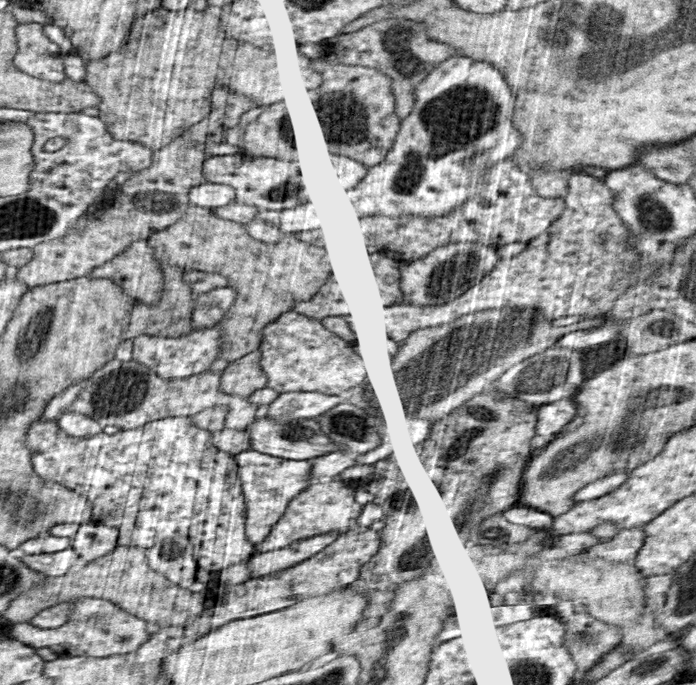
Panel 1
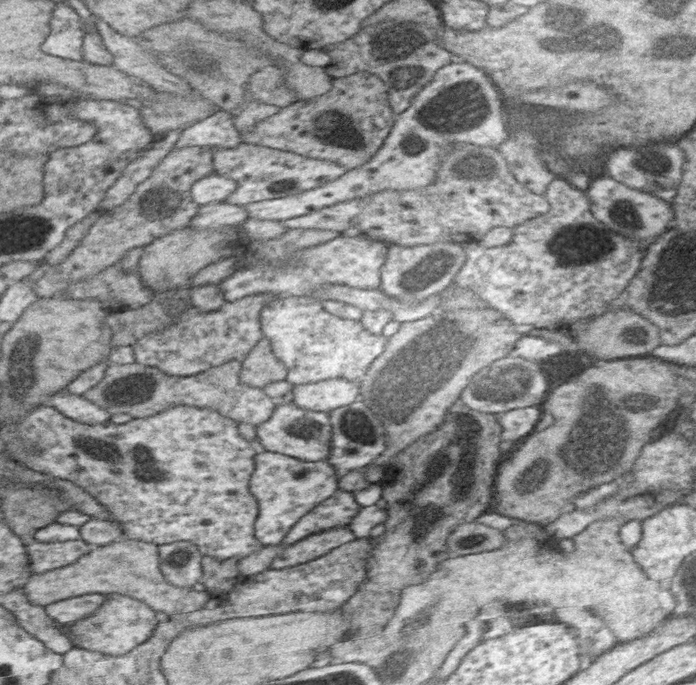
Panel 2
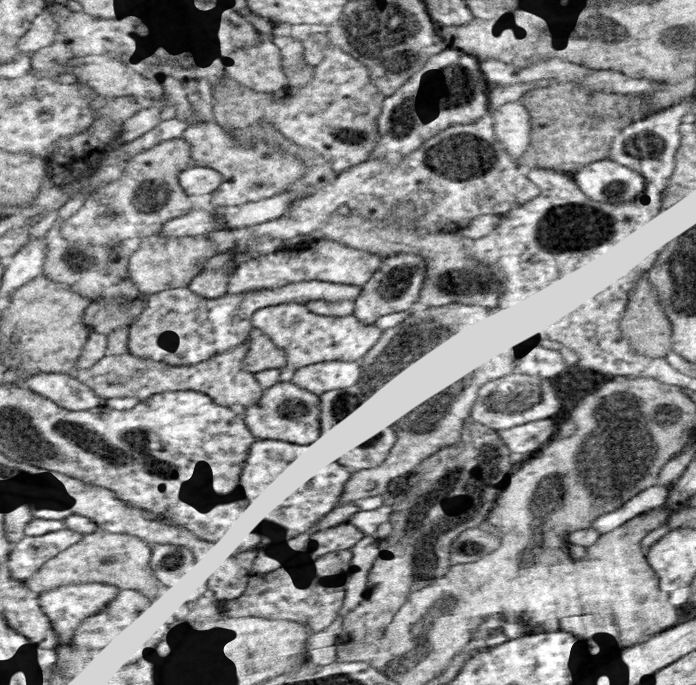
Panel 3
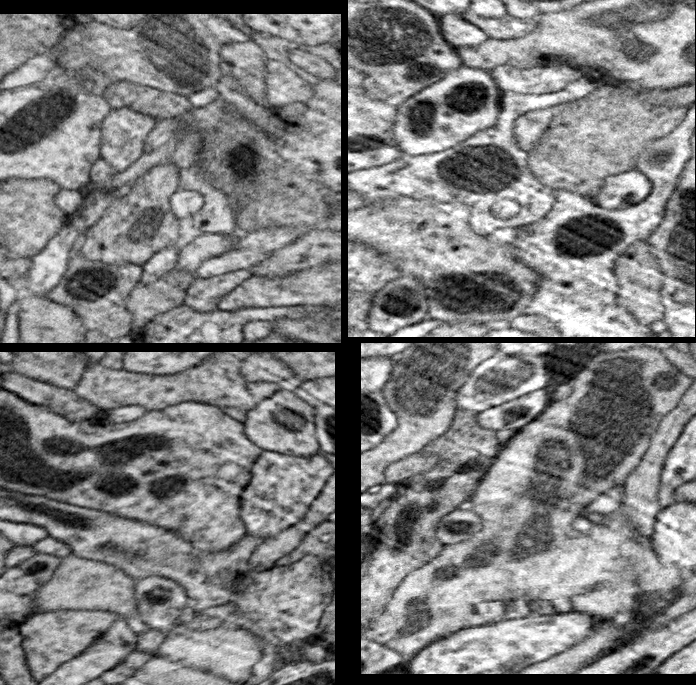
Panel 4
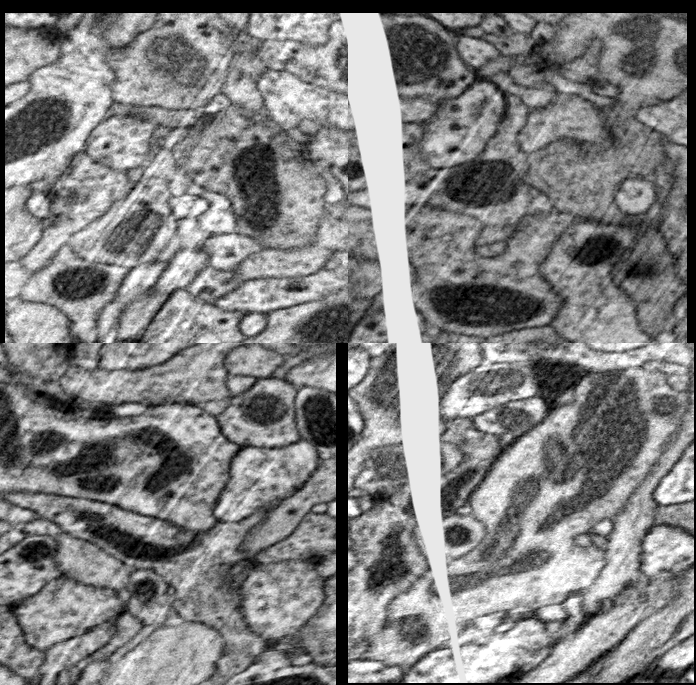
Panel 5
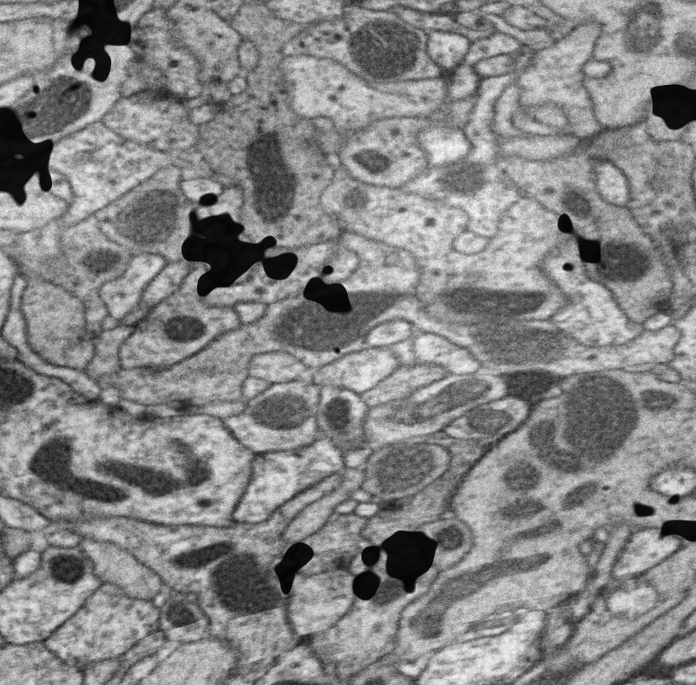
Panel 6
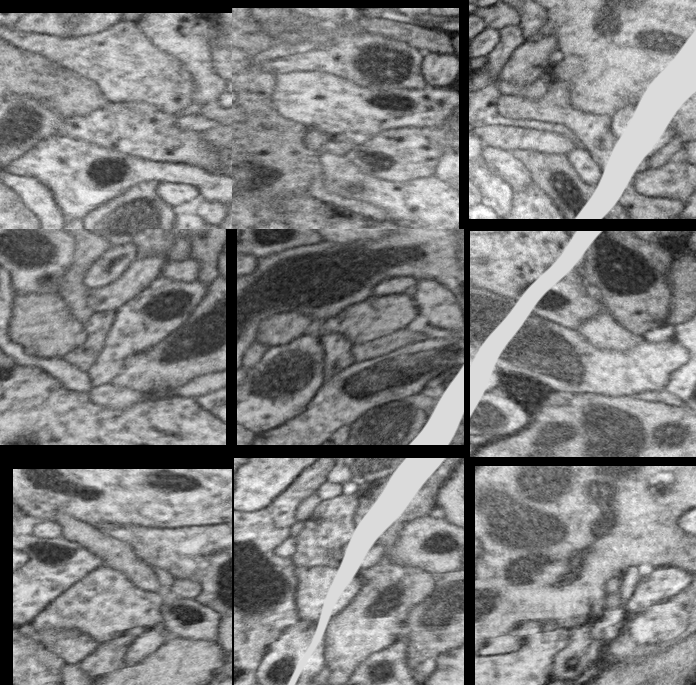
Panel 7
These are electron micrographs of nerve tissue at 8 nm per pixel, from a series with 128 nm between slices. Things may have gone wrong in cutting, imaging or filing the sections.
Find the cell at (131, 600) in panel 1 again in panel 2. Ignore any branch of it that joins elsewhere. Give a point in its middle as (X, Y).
(132, 568)

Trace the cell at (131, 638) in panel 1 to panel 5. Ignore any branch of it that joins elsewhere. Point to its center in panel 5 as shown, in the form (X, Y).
(66, 656)

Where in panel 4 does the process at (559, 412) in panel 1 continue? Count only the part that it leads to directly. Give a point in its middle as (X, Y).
(517, 413)

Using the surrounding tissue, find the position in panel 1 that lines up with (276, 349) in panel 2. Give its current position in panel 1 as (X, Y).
(264, 357)

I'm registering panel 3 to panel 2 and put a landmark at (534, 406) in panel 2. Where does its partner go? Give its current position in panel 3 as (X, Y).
(555, 419)

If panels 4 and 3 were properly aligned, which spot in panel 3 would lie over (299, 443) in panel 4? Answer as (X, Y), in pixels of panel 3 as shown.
(296, 427)

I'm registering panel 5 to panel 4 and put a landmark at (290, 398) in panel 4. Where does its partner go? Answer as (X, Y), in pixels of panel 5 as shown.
(274, 392)

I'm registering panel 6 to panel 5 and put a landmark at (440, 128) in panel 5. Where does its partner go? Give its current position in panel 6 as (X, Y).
(417, 120)

